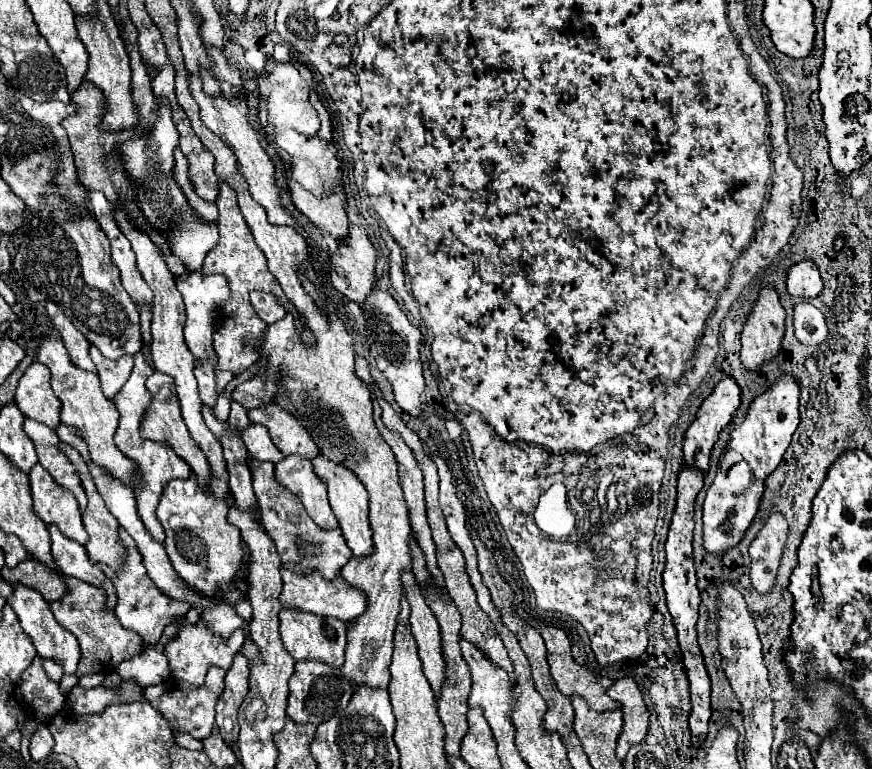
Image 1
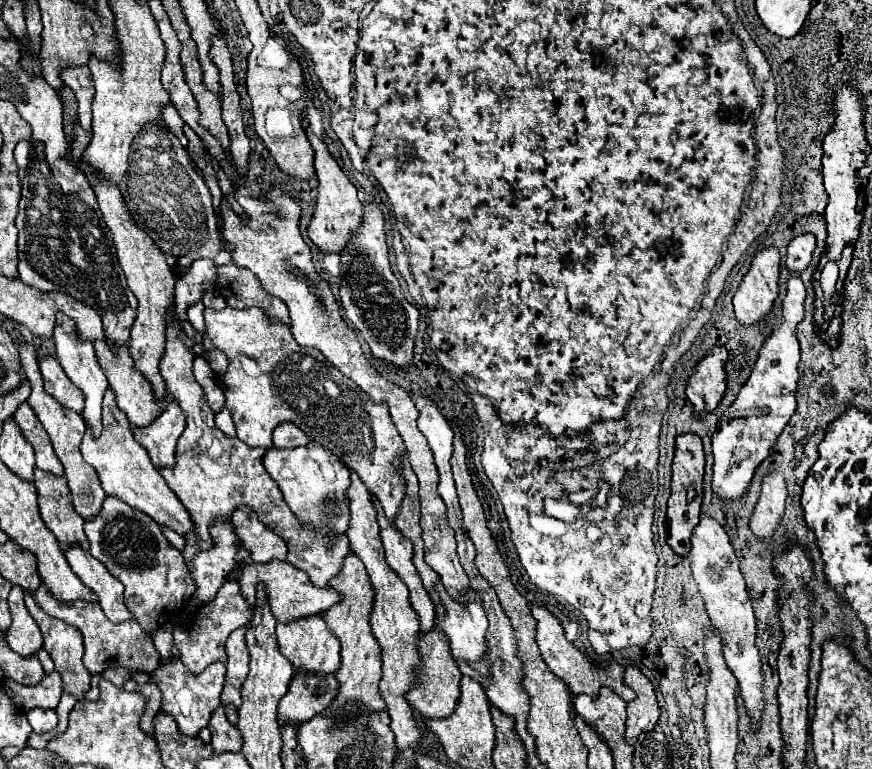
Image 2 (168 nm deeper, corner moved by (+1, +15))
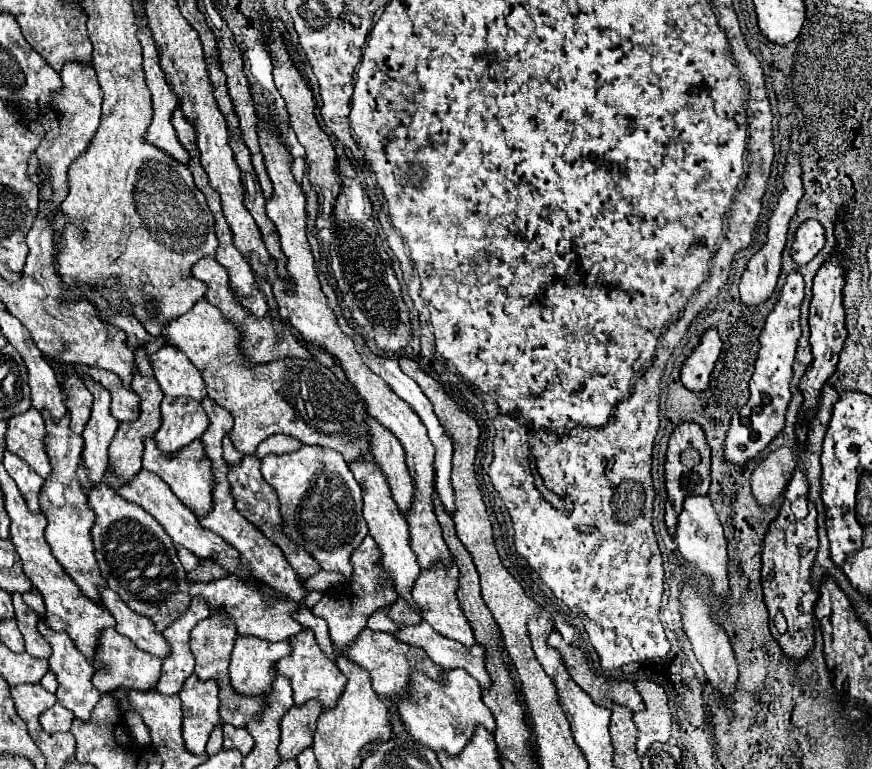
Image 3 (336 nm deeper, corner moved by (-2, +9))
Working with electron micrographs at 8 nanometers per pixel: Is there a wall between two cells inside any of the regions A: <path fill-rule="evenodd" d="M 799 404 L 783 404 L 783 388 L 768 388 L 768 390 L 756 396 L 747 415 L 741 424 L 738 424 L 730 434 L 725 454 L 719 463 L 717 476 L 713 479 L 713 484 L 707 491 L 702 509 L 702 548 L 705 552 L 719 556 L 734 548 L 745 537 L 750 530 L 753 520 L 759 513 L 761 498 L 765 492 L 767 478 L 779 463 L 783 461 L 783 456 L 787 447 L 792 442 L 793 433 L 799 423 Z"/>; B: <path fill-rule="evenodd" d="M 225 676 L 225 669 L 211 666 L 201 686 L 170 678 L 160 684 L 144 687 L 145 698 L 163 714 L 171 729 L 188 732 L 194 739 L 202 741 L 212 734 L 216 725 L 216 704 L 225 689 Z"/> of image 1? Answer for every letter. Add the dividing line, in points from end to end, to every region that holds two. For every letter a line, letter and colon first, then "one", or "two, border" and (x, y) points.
A: one
B: one

